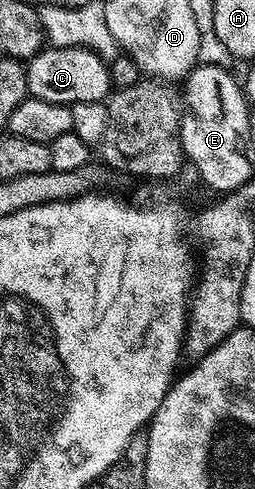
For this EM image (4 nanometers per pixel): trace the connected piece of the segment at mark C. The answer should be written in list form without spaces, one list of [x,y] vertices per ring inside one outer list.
[[[45,46],[27,60],[28,94],[33,99],[74,104],[78,101],[104,101],[113,90],[110,67],[89,47]]]

